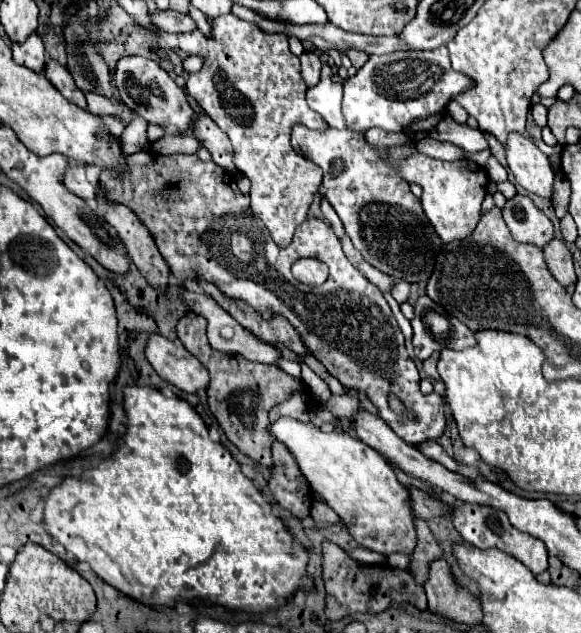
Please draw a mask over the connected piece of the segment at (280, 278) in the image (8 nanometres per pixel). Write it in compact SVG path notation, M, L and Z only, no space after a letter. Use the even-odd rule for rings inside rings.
M141 151L127 157L129 173L103 171L99 175L99 187L103 197L111 203L127 205L139 221L149 229L151 237L163 259L167 261L171 275L179 281L185 279L203 279L231 299L241 299L249 303L263 319L271 315L283 315L303 337L311 353L323 363L323 367L335 375L341 385L357 387L369 395L369 399L379 407L379 415L389 423L389 427L407 443L419 445L429 439L439 439L445 433L445 401L437 393L423 395L419 391L419 371L405 349L403 333L387 305L383 293L369 283L345 257L339 239L331 227L319 219L307 219L297 227L295 237L289 247L281 249L269 237L263 225L253 229L249 197L237 189L237 183L231 173L221 171L217 163L201 161L197 155L159 155L153 151ZM315 257L329 265L329 279L319 287L303 287L293 275L291 265L295 259ZM389 395L395 395L405 411L395 413L389 409Z

